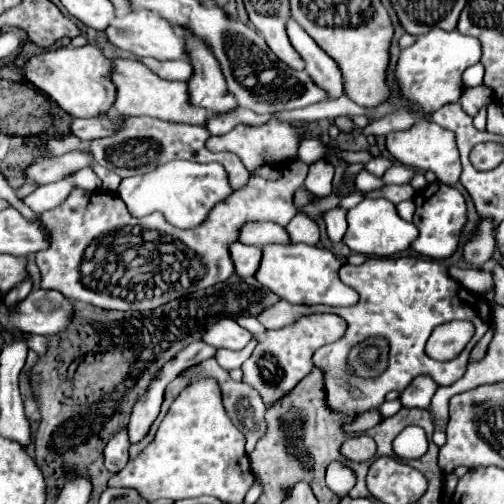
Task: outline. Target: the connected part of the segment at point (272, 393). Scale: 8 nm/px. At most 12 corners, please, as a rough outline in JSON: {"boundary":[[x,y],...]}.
{"boundary":[[332,313],[300,317],[258,337],[244,381],[264,403],[286,395],[340,339]]}

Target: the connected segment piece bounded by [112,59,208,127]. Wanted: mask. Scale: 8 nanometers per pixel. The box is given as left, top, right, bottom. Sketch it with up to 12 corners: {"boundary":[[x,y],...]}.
{"boundary":[[112,59],[120,115],[202,125],[186,83],[140,61]]}

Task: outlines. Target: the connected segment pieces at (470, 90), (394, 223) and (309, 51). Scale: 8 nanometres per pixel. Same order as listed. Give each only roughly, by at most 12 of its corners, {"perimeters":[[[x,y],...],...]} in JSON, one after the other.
{"perimeters":[[[486,85],[466,87],[460,107],[468,115],[492,101]],[[384,198],[348,211],[354,253],[394,255],[418,235]],[[294,19],[286,33],[308,75],[332,99],[344,93],[338,65]]]}

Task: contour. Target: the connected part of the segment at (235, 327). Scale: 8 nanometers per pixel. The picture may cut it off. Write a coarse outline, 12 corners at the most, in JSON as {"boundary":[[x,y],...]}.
{"boundary":[[234,319],[210,325],[204,343],[220,349],[242,349],[252,335]]}

